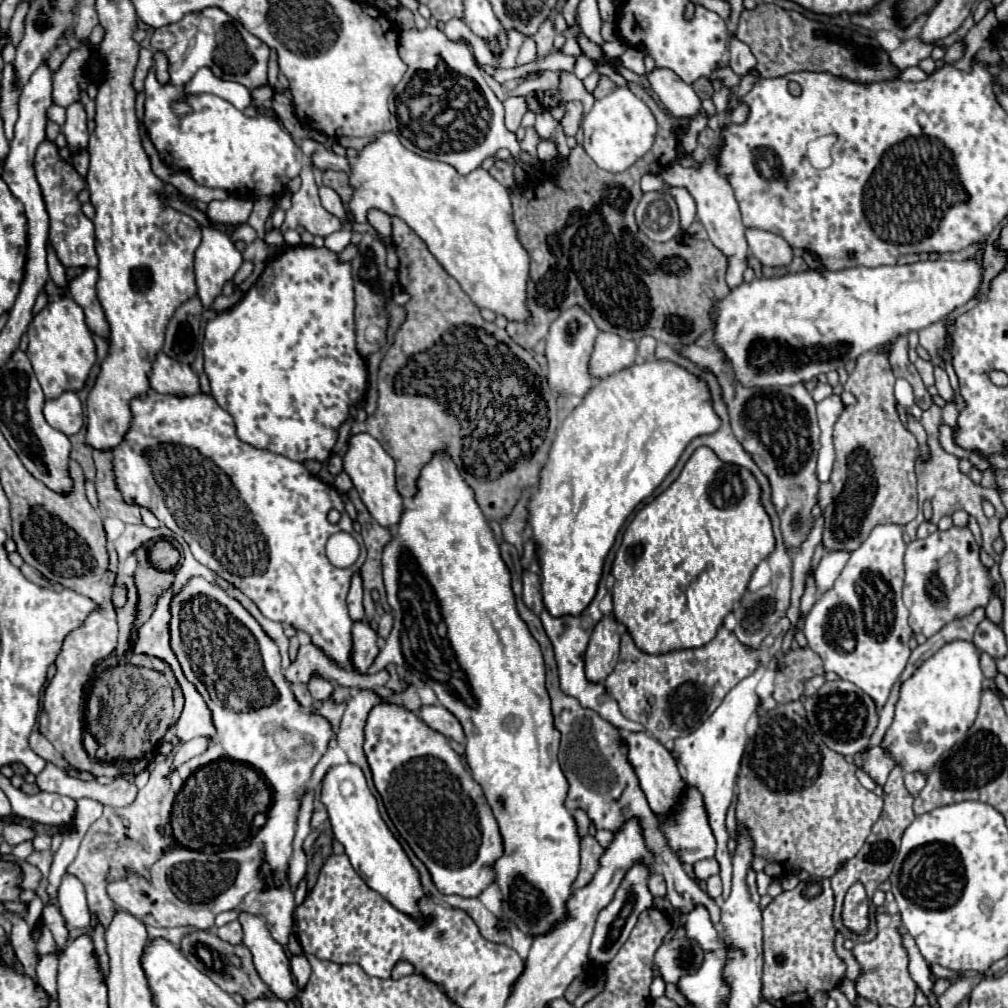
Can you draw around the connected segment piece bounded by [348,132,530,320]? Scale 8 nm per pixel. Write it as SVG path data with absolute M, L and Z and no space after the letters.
M382 132L376 136L376 140L358 150L356 158L350 162L348 186L354 190L348 208L352 210L356 222L364 222L368 210L372 208L402 218L424 240L432 256L460 284L460 288L472 298L478 308L490 308L494 314L502 314L508 320L528 318L524 300L530 256L516 236L510 192L500 182L496 182L484 168L476 168L474 172L462 176L446 162L428 160L406 150L398 142L398 136L394 132Z

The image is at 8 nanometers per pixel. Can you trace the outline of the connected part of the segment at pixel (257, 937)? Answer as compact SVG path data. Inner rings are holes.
M240 914L238 916L242 928L244 928L244 946L254 956L254 966L258 970L258 976L270 992L274 992L284 1002L298 1002L300 990L296 988L290 972L290 960L284 952L284 948L272 940L266 922L252 914Z

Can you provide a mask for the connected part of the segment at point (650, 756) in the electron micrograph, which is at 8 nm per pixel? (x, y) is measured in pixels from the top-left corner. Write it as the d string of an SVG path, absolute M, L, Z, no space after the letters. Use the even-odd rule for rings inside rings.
M628 732L622 738L624 746L628 748L628 762L632 764L640 786L648 798L648 804L652 808L652 812L658 818L666 818L668 812L678 804L680 794L684 790L684 780L680 778L680 772L676 768L676 760L672 758L672 754L652 736L648 736L646 732Z

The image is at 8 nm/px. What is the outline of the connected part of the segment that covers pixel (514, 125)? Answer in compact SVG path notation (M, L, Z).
M506 98L504 100L504 108L506 108L506 128L510 130L510 132L516 132L518 130L518 126L520 126L520 120L522 120L522 116L524 116L524 112L526 112L526 102L524 102L524 98Z

